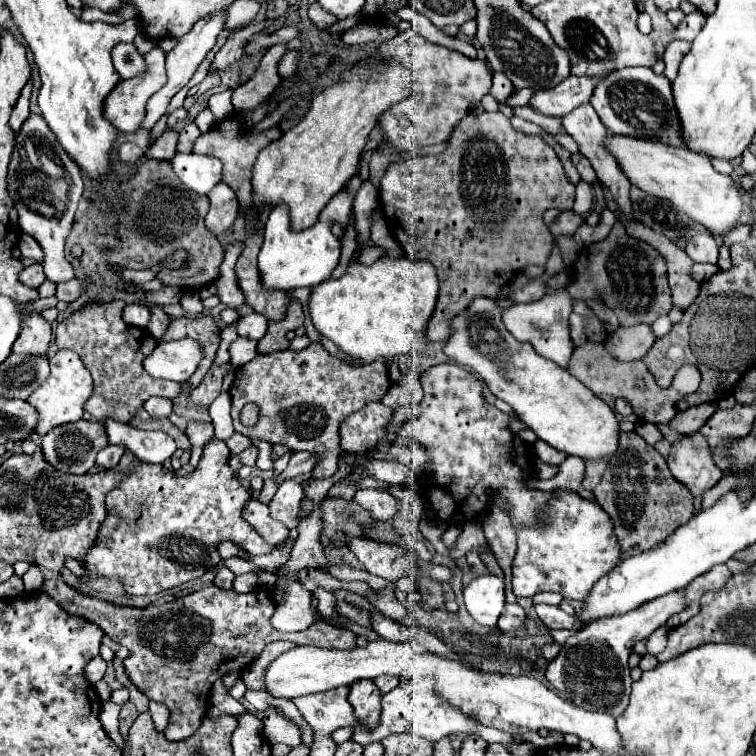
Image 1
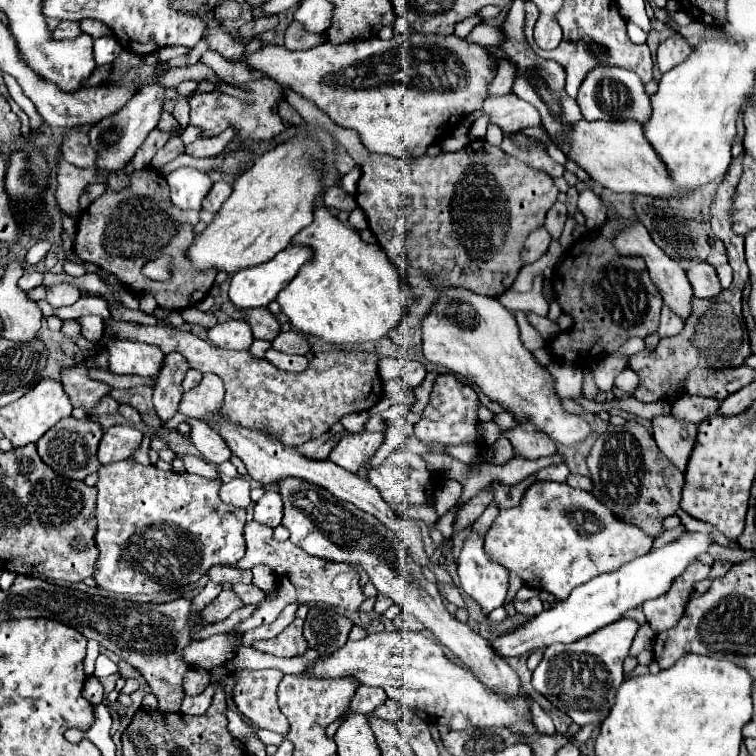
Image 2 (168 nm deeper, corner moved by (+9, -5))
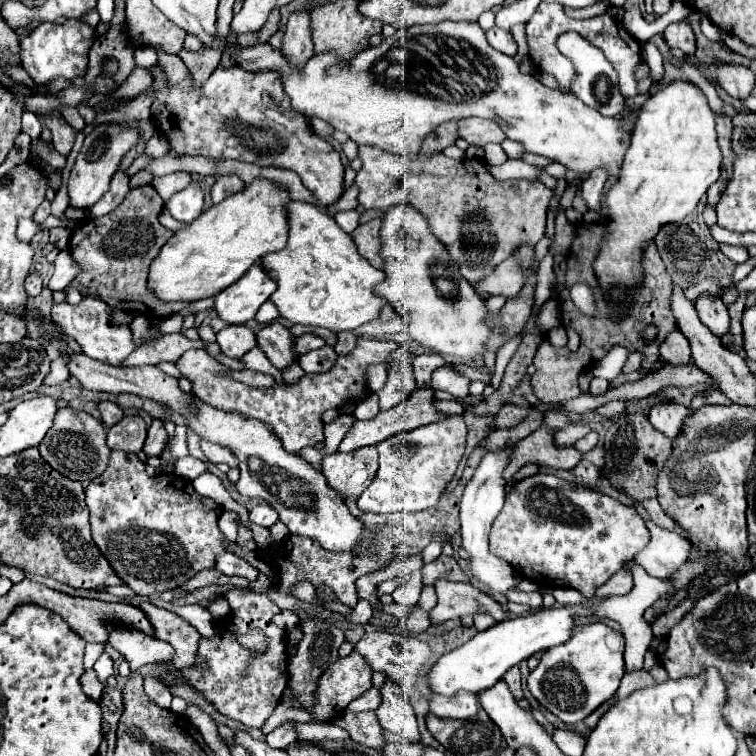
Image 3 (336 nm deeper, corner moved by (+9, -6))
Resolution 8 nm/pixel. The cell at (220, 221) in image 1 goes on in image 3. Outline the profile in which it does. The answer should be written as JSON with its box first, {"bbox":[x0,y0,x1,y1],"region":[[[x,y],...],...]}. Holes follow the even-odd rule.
{"bbox":[210,176,246,204],"region":[[[218,176],[216,178],[216,184],[212,186],[212,192],[210,192],[212,202],[214,204],[220,204],[224,198],[240,192],[244,186],[246,184],[242,180],[238,180],[238,178],[234,178],[234,176]]]}

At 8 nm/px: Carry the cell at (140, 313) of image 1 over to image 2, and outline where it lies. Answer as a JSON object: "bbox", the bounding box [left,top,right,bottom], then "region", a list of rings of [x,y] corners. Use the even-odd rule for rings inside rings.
{"bbox":[54,297,112,323],"region":[[[80,297],[74,305],[57,308],[54,311],[55,315],[58,315],[60,319],[80,319],[84,315],[98,315],[106,323],[112,319],[106,303],[102,299],[94,299],[94,297]]]}

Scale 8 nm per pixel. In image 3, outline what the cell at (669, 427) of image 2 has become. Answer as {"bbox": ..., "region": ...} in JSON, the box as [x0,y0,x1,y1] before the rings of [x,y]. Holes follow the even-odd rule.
{"bbox":[648,402,690,442],"region":[[[664,402],[650,410],[648,420],[658,432],[662,432],[668,440],[674,442],[682,434],[688,416],[690,416],[690,410],[684,404]]]}

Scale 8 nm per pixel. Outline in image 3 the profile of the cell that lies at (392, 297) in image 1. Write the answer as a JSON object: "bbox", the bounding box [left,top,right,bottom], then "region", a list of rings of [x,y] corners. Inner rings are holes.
{"bbox":[262,202,386,334],"region":[[[290,202],[290,238],[284,250],[266,254],[262,266],[278,282],[278,290],[270,296],[282,318],[292,324],[320,326],[334,334],[354,330],[380,316],[384,298],[374,288],[384,282],[386,274],[374,268],[356,250],[350,234],[346,234],[334,218],[314,204]]]}

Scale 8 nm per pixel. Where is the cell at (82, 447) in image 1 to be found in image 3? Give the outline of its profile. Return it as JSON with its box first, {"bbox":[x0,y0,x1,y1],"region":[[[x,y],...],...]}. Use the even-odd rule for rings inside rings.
{"bbox":[40,408,110,482],"region":[[[60,408],[58,414],[54,416],[54,426],[42,440],[40,454],[54,470],[64,474],[66,478],[78,482],[90,482],[98,478],[108,466],[110,450],[106,446],[104,424],[94,416],[90,416],[88,412],[80,412],[74,408]]]}

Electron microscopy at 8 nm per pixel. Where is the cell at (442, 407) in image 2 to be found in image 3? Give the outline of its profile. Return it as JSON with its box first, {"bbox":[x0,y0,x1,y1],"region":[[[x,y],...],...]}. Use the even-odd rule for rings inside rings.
{"bbox":[432,366,468,396],"region":[[[442,366],[432,374],[432,388],[440,388],[452,396],[468,396],[468,378],[456,374],[450,366]]]}

